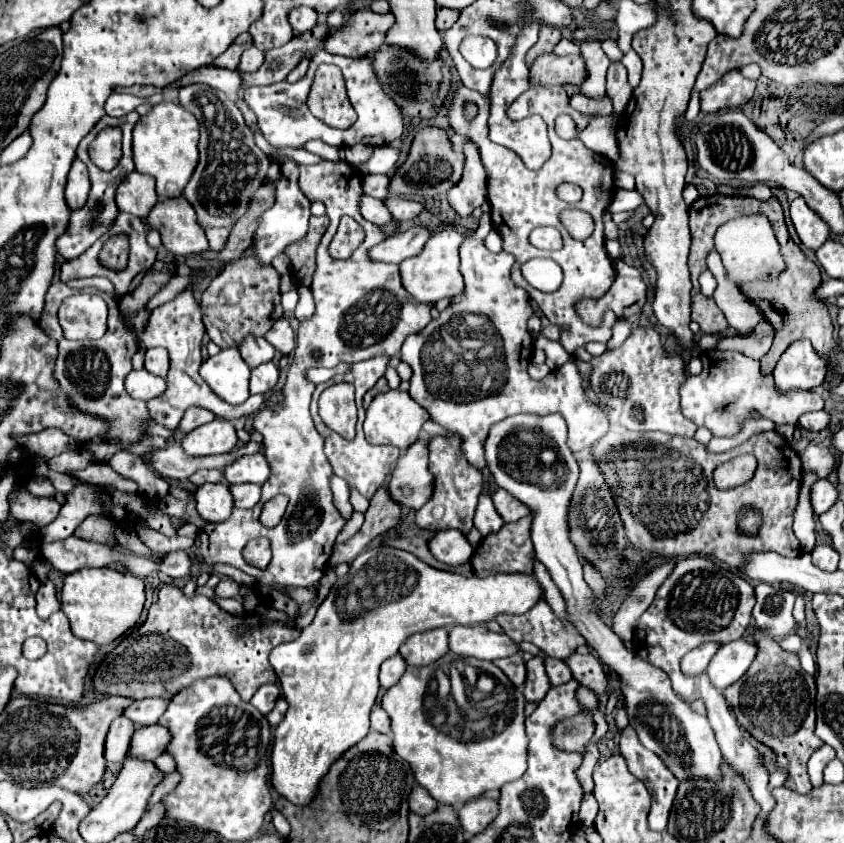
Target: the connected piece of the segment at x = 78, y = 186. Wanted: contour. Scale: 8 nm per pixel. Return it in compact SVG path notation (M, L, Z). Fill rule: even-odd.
M75 159L71 171L69 171L69 181L65 187L65 199L71 211L83 209L89 197L89 175L87 175L87 167Z

